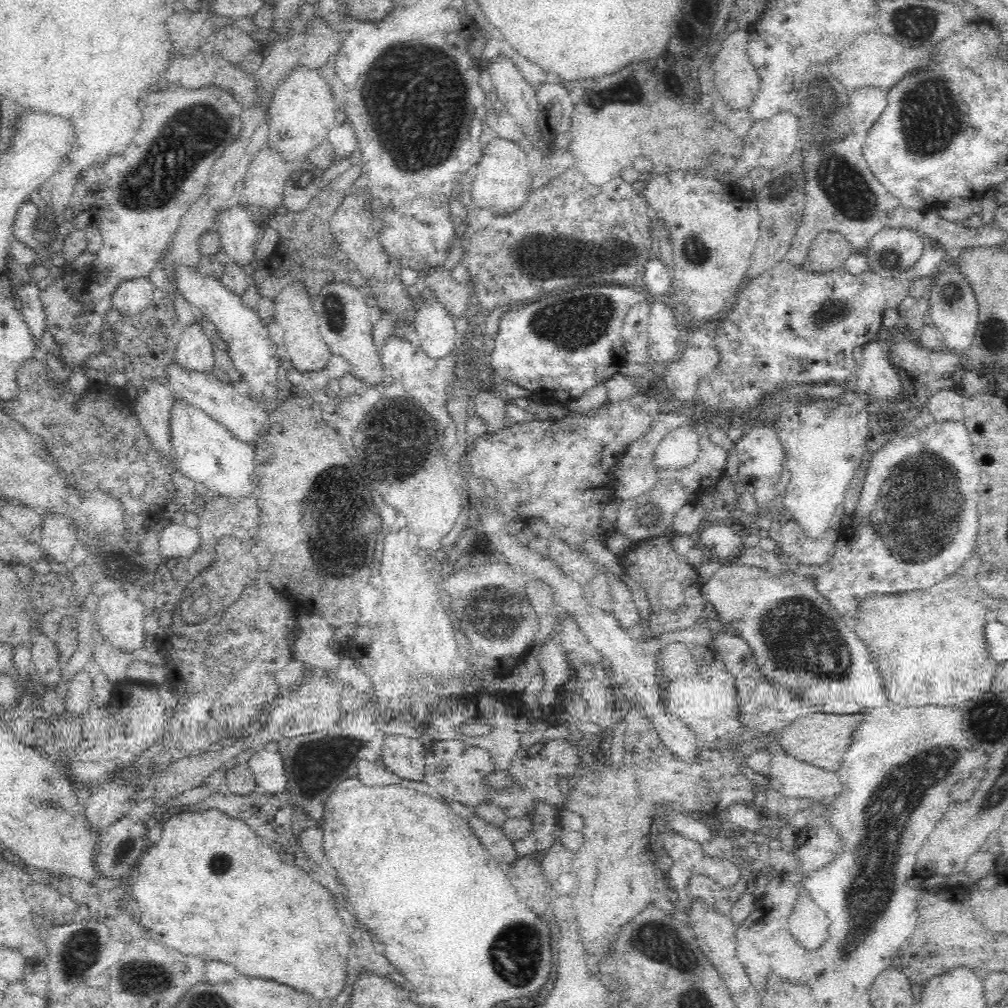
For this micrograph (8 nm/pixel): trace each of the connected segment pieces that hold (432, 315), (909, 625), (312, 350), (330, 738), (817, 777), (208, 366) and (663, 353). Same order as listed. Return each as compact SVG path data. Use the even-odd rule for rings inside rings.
M432 301L419 307L415 320L418 346L433 359L448 358L456 346L458 332L452 316L442 304Z
M976 542L966 562L962 562L950 576L946 576L936 586L902 594L874 594L866 598L866 606L862 608L860 620L856 624L856 634L868 644L872 656L876 658L876 664L880 664L892 702L900 706L956 706L994 690L998 662L990 656L986 642L989 598L986 598L976 582L976 570L980 562L980 549Z
M296 281L287 284L272 298L272 313L269 320L276 322L283 332L283 342L290 363L299 372L322 371L331 355L319 337L319 318L316 314L313 296L308 292L306 283Z
M346 718L346 722L340 722L334 730L314 732L278 742L276 749L284 755L286 776L288 776L288 788L284 792L292 796L294 802L300 804L300 808L310 810L307 814L312 814L314 818L322 818L324 804L330 798L330 794L334 794L332 788L336 788L336 784L340 784L342 780L355 778L358 774L356 766L360 760L376 760L376 756L385 746L385 740L384 734L372 736L372 728L368 722ZM360 734L362 734L362 742L358 741ZM322 788L330 792L318 796L318 792L323 791Z
M776 740L772 743L768 786L784 800L812 798L823 802L838 794L837 771L822 770L817 766L790 758L778 749Z
M198 323L180 329L181 340L172 354L173 362L182 370L209 374L215 368L213 346Z
M651 302L648 325L648 349L658 363L676 359L685 341L671 308Z

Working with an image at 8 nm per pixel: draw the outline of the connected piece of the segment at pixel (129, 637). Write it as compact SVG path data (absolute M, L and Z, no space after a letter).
M126 590L100 593L98 623L102 633L123 652L136 652L146 644L146 606L138 598L128 596Z

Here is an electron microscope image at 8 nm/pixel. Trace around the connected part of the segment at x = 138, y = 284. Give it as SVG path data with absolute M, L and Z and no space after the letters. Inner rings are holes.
M148 277L122 283L114 292L112 300L117 316L134 316L146 310L153 300L155 288Z

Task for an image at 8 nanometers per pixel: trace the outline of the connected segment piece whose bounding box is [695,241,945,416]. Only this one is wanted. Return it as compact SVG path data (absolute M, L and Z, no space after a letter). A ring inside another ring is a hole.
M926 242L923 255L917 264L906 272L896 275L894 278L884 278L880 275L876 275L871 271L865 271L860 274L853 274L842 268L842 270L834 269L826 273L812 273L806 271L803 267L796 266L792 268L792 265L784 262L780 262L777 266L774 266L770 271L764 272L762 276L758 276L756 280L752 280L750 283L744 284L741 287L740 292L736 296L734 302L730 302L730 308L732 310L725 310L728 312L726 318L720 318L717 324L716 339L718 339L718 345L720 345L720 351L722 351L722 358L718 366L706 377L703 377L699 382L696 389L696 399L699 399L698 404L703 406L705 414L709 410L717 410L718 414L729 415L730 412L738 414L738 416L744 416L744 414L752 414L756 408L760 408L762 404L771 396L774 396L776 392L780 390L786 390L788 386L800 386L800 384L820 384L820 382L828 382L828 380L834 380L834 382L853 382L856 370L858 366L854 362L854 352L856 348L863 348L870 342L881 341L882 324L884 324L884 314L888 310L899 310L905 305L907 301L908 290L906 282L912 282L914 278L920 278L920 276L930 277L940 273L943 270L944 261L942 258L944 251L938 247L938 243L931 244Z

